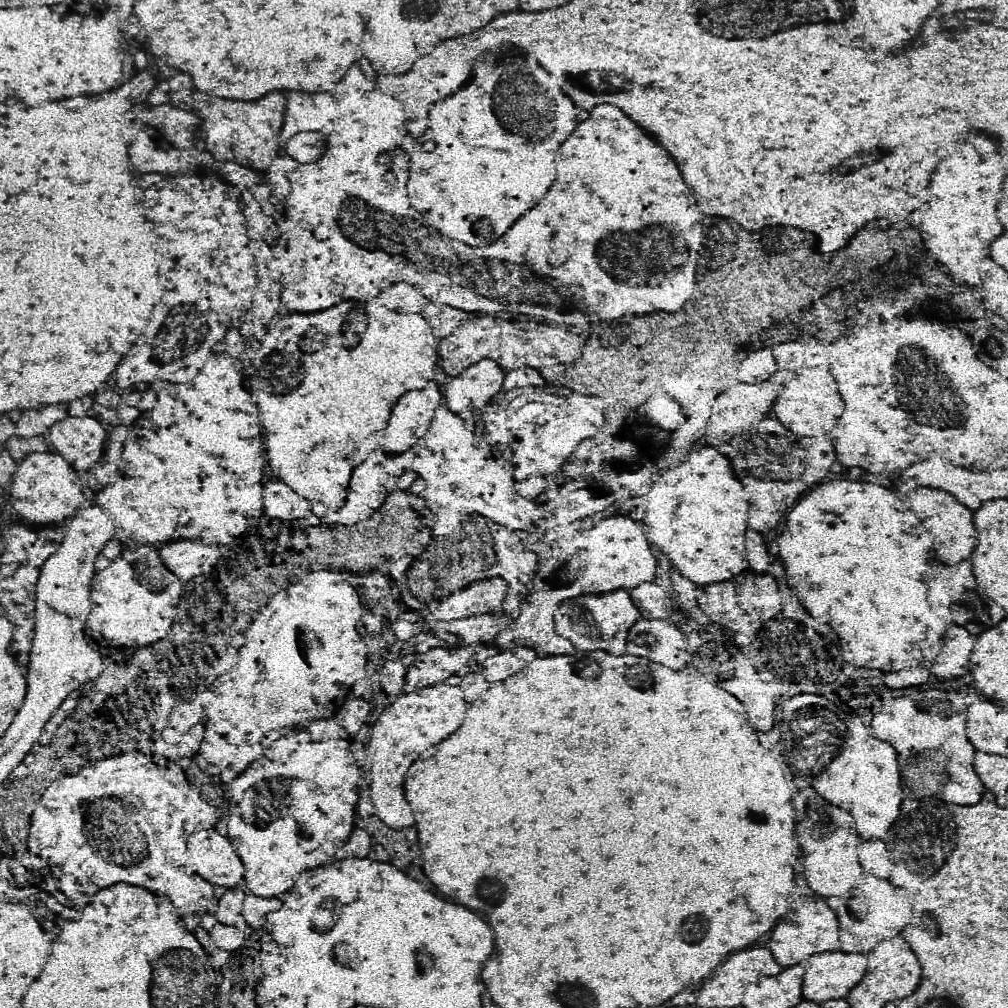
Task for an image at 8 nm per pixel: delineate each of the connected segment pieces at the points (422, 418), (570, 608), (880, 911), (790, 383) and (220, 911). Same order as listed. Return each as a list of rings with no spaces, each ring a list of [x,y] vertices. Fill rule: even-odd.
[[[431,378],[421,390],[403,394],[389,416],[385,430],[385,450],[403,452],[419,442],[433,420],[433,410],[442,402],[443,393],[438,383]]]
[[[625,590],[579,596],[559,606],[559,610],[555,612],[555,632],[559,634],[559,638],[571,642],[581,652],[605,650],[611,654],[623,654],[629,626],[633,626],[633,622],[637,622],[639,616],[641,614],[637,614],[631,596]]]
[[[863,874],[861,882],[857,882],[857,886],[845,894],[841,902],[843,904],[835,910],[835,914],[841,924],[841,950],[845,952],[867,954],[873,946],[877,946],[877,942],[901,936],[903,928],[911,924],[911,896],[871,874]]]
[[[817,366],[811,370],[797,372],[793,378],[789,378],[781,394],[777,396],[773,410],[777,420],[795,436],[815,438],[815,436],[825,436],[837,424],[837,420],[843,414],[843,400],[829,370],[825,366]]]
[[[241,888],[227,890],[225,896],[217,904],[217,912],[215,912],[217,922],[227,924],[227,926],[237,926],[237,930],[245,932],[247,924],[245,924],[245,920],[241,916],[241,906],[243,906],[245,898],[247,898],[247,894]]]

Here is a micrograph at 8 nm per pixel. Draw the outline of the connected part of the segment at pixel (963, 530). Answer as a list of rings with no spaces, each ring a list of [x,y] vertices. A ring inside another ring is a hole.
[[[913,486],[909,492],[905,492],[903,502],[909,506],[909,510],[913,510],[915,518],[921,520],[925,524],[925,528],[929,530],[933,542],[935,542],[935,550],[937,556],[945,562],[945,564],[961,564],[967,562],[973,554],[973,550],[977,548],[977,530],[973,524],[973,512],[963,506],[955,496],[951,496],[949,492],[939,488],[927,488],[927,486]]]

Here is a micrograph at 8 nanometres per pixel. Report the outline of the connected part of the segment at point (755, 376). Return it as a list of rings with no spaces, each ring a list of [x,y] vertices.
[[[765,350],[751,352],[739,366],[739,380],[747,384],[761,384],[777,372],[773,358]]]

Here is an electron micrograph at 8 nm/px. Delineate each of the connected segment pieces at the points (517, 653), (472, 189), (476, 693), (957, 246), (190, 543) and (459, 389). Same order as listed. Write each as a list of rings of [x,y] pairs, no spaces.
[[[527,646],[515,648],[515,650],[503,650],[501,654],[487,658],[483,662],[485,668],[485,678],[495,684],[495,682],[503,682],[513,674],[519,674],[521,670],[525,670],[527,664],[531,664],[535,660],[535,652]]]
[[[483,54],[481,58],[473,60],[471,66],[471,76],[463,82],[463,86],[459,86],[459,90],[455,90],[453,94],[449,94],[449,98],[443,98],[441,102],[435,102],[431,106],[429,112],[429,122],[427,122],[427,132],[423,134],[423,138],[419,140],[419,146],[413,150],[411,154],[411,176],[409,176],[409,184],[407,184],[407,194],[409,194],[409,202],[411,206],[433,226],[437,228],[441,234],[449,236],[455,242],[463,242],[473,246],[475,242],[485,244],[491,242],[495,238],[499,238],[517,218],[521,218],[523,214],[527,214],[533,206],[537,206],[537,202],[541,202],[541,198],[545,198],[545,194],[549,192],[549,186],[553,186],[553,178],[555,178],[555,158],[559,154],[561,144],[565,142],[565,138],[569,138],[569,134],[575,130],[577,122],[575,122],[575,114],[577,108],[571,102],[571,98],[561,92],[557,96],[551,96],[547,92],[545,86],[541,86],[535,78],[533,78],[533,66],[525,60],[525,58],[515,58],[515,56],[503,56],[503,62],[495,62],[493,56]]]
[[[467,674],[463,678],[463,684],[461,684],[461,690],[465,694],[465,702],[467,704],[473,704],[481,694],[485,694],[487,690],[491,688],[491,684],[483,678],[483,674]]]
[[[977,136],[971,142],[963,142],[957,152],[943,158],[935,168],[929,184],[929,208],[921,226],[923,240],[931,250],[931,254],[941,264],[945,264],[951,272],[955,272],[959,278],[963,278],[973,286],[981,284],[979,274],[975,270],[977,262],[987,256],[987,248],[991,246],[991,242],[1003,234],[1003,226],[999,224],[995,212],[995,206],[1001,198],[1001,184],[1003,184],[1003,174],[1001,174],[1001,162],[997,158],[997,144],[993,138],[987,136]]]
[[[177,540],[161,544],[157,552],[163,564],[181,580],[189,580],[191,576],[205,572],[217,560],[217,552],[197,540]]]
[[[481,360],[453,378],[445,390],[447,406],[453,412],[465,412],[469,408],[483,408],[497,392],[501,392],[503,374],[489,362]]]

